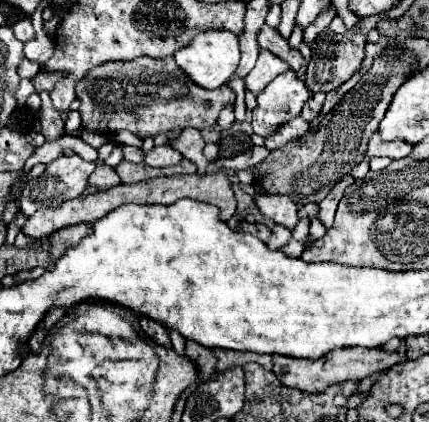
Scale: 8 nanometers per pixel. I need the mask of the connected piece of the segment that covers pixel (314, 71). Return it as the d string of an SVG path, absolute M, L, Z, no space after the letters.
M366 18L356 26L354 30L348 30L344 34L330 34L324 32L318 40L312 44L312 60L306 68L306 78L304 84L310 92L330 92L344 84L362 64L364 60L364 46L366 46L366 36L368 32L376 26L378 18L370 18L370 26L366 26Z

